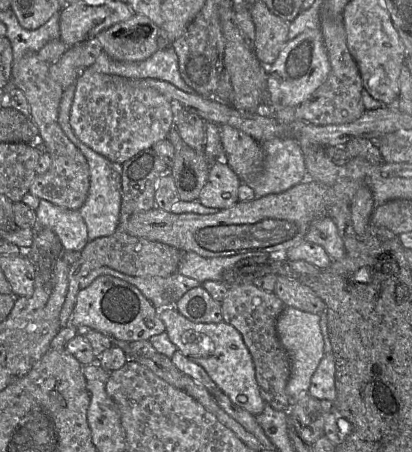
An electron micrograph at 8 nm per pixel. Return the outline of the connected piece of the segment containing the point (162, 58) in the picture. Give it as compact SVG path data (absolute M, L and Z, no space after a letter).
M172 47L156 51L140 62L120 62L110 58L104 51L91 66L101 74L118 75L127 79L156 79L168 82L186 93L195 93L182 79L178 58Z

